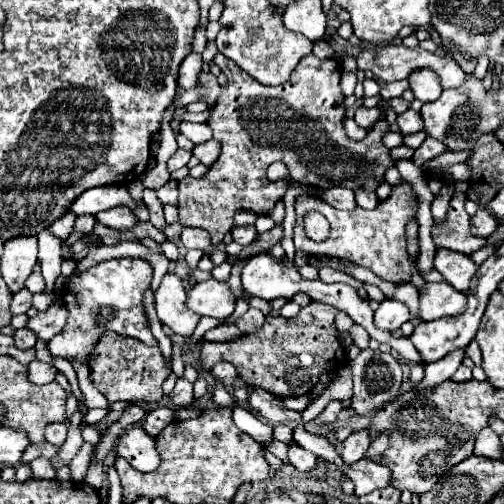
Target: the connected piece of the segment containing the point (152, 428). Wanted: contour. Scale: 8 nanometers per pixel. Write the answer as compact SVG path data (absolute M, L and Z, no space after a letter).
M160 406L148 412L148 416L144 418L142 428L146 430L146 434L150 434L152 438L156 438L160 434L160 430L164 430L164 426L168 426L174 420L174 410Z

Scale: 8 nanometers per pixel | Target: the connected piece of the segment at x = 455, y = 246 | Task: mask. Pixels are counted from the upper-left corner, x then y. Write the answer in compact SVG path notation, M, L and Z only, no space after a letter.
M462 192L452 196L446 218L432 226L432 240L436 246L462 254L472 254L480 250L486 244L486 240L470 234L470 216L464 210L464 200L466 194Z

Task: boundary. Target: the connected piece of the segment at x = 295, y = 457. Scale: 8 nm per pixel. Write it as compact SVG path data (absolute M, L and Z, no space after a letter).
M290 446L288 450L288 462L296 466L300 472L310 472L316 466L316 456L300 446Z

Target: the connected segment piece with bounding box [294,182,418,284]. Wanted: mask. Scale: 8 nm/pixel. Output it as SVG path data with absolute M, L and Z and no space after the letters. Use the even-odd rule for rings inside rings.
M406 182L396 186L396 196L380 202L378 210L354 208L352 212L340 212L340 210L332 208L330 204L316 200L312 196L298 196L296 198L294 244L296 244L296 248L300 248L308 254L326 254L326 256L350 260L358 266L370 268L382 280L388 280L394 284L404 284L404 282L410 282L410 272L412 272L412 260L406 252L404 226L410 220L410 216L416 216L416 210L418 210L418 200ZM310 210L322 212L328 218L328 222L330 222L328 240L314 242L304 234L304 214L308 214Z

